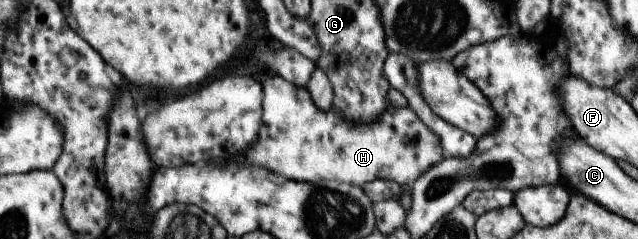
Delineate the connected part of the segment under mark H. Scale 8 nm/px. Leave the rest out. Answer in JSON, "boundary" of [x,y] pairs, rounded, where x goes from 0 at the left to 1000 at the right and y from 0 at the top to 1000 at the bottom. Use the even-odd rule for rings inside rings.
{"boundary":[[[434,314],[418,318],[411,356],[411,498],[403,586],[375,674],[425,711],[442,741],[469,757],[527,753],[553,778],[569,778],[588,749],[603,749],[629,774],[644,774],[676,690],[696,661],[687,577],[655,506],[641,448],[618,452],[608,435],[605,464],[585,519],[550,519],[528,485],[520,452],[513,469],[495,456],[478,368],[455,356]]]}

